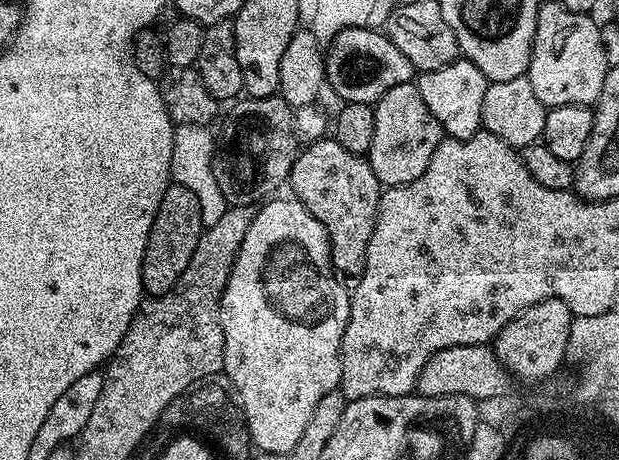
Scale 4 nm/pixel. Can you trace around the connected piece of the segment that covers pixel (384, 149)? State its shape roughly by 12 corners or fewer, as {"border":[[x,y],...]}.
{"border":[[413,82],[373,106],[367,155],[382,187],[431,164],[443,131]]}

